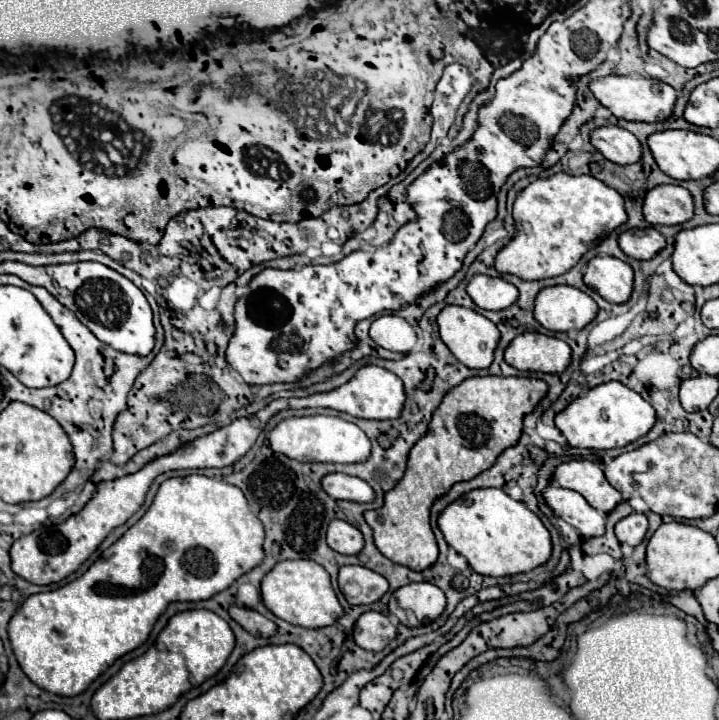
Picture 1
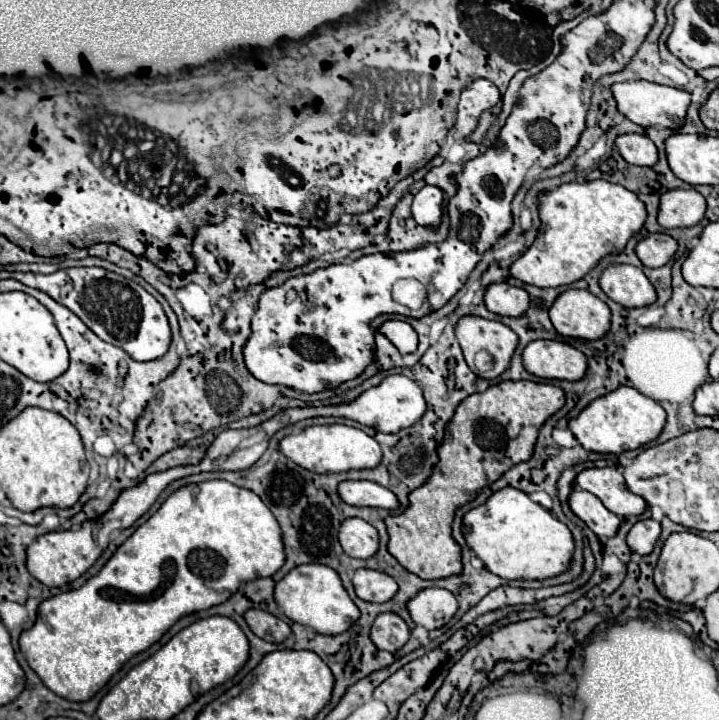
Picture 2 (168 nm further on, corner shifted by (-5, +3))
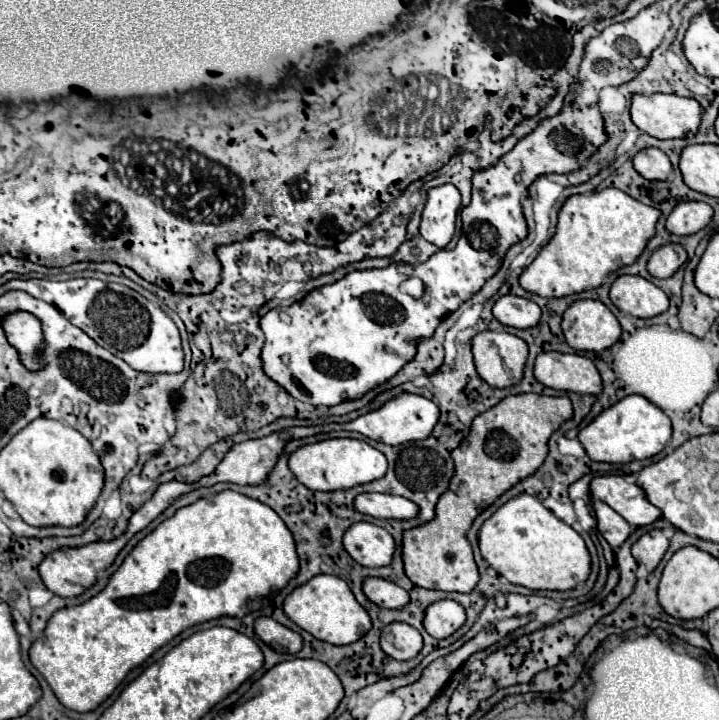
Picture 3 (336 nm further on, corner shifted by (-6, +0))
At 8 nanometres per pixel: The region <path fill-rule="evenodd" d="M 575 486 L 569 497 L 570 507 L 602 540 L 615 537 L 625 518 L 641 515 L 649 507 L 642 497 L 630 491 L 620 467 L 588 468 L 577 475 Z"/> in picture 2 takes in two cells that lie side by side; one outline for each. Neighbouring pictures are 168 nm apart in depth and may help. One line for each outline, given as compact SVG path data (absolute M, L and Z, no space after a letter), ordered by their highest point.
M620 467L588 468L577 475L575 486L596 495L606 509L623 519L641 515L649 507L630 491Z
M579 487L570 494L569 504L573 513L602 540L615 537L624 520L606 509L596 495Z

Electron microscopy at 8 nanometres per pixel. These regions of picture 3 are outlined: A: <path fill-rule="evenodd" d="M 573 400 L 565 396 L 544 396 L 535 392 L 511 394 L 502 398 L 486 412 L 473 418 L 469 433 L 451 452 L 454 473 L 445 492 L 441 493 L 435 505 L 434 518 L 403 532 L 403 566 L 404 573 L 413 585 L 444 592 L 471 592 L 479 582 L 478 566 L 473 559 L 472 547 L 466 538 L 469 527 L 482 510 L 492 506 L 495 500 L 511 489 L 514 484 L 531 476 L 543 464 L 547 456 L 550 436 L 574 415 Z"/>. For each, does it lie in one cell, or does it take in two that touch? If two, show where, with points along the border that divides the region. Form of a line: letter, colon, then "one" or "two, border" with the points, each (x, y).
A: one

